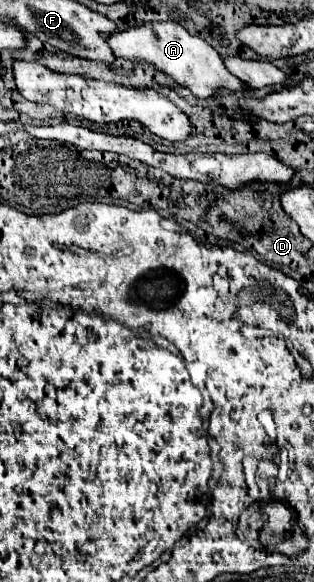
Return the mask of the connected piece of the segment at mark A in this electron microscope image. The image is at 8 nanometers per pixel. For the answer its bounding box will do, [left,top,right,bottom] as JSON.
[107,21,249,99]

